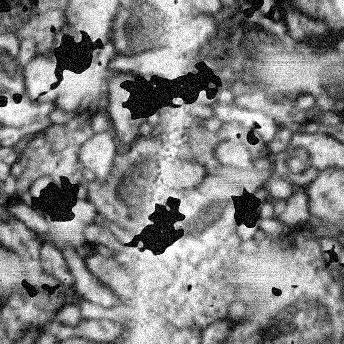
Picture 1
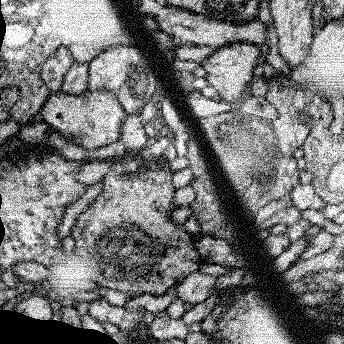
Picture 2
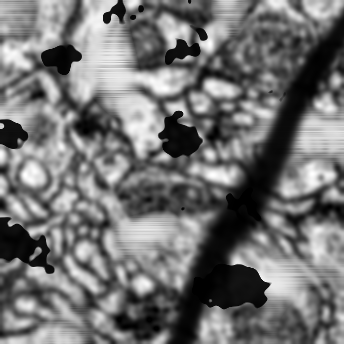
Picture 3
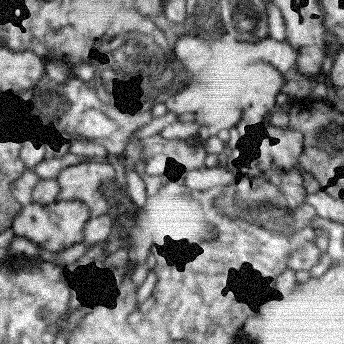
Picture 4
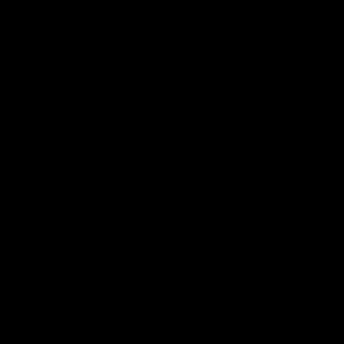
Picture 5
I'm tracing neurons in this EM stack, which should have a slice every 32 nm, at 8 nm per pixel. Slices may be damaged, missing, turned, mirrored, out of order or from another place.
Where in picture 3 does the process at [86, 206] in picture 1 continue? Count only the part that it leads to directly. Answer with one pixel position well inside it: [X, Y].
[64, 202]

